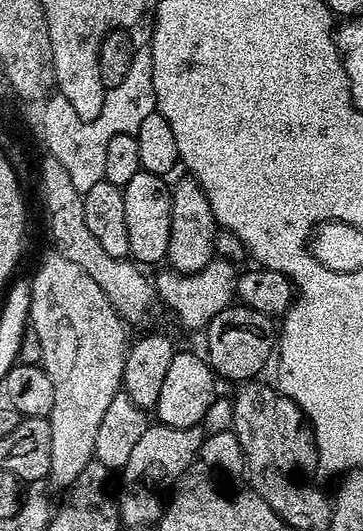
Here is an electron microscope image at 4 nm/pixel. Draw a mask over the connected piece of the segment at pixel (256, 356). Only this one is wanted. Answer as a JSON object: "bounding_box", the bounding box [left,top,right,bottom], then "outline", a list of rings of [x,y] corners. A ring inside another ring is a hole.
{"bounding_box":[203,303,275,383],"outline":[[[234,303],[229,308],[219,311],[215,319],[211,319],[203,330],[205,336],[205,349],[209,368],[218,378],[226,377],[232,383],[244,383],[252,381],[258,376],[257,373],[265,364],[270,364],[275,353],[275,321],[274,318],[263,315],[259,311],[249,309],[244,303]]]}

